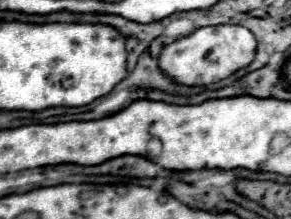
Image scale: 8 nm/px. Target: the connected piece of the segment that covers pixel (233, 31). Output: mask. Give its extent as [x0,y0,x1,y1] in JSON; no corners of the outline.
[159,24,257,86]

